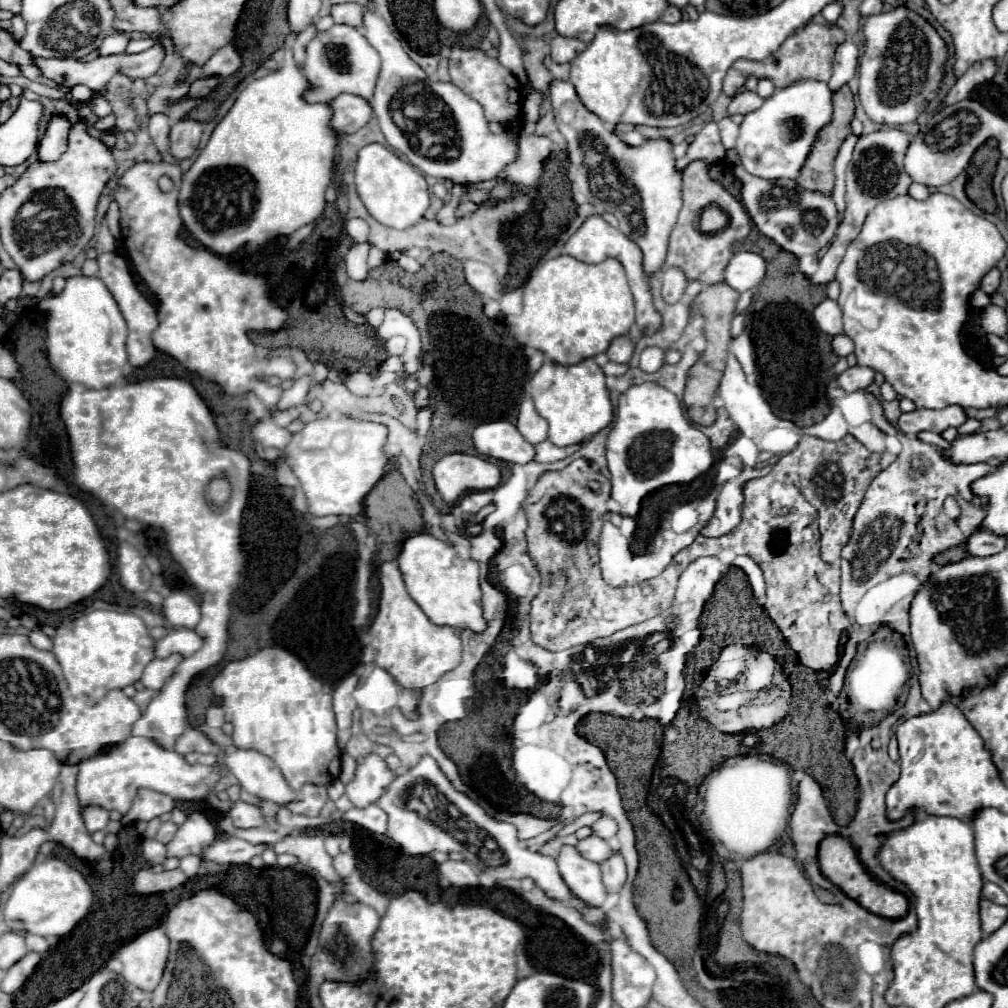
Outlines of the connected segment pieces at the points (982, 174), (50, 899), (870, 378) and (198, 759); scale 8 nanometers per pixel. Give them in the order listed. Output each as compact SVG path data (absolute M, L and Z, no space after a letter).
M988 139L972 157L970 165L968 165L968 183L966 183L966 193L968 197L986 213L994 213L996 207L996 199L992 193L992 177L996 171L1000 159L1000 151L998 151L998 143L994 139Z
M50 857L34 863L12 887L4 905L4 919L14 931L36 933L42 937L68 935L88 913L92 905L92 889L80 871L72 869L62 859Z
M856 365L856 367L846 369L842 375L838 375L838 385L840 385L844 391L852 393L852 391L858 391L858 389L866 389L866 387L870 387L870 385L874 383L874 375L876 375L874 369Z
M188 753L184 759L188 763L200 763L200 765L212 765L218 761L216 755L202 755L202 753Z

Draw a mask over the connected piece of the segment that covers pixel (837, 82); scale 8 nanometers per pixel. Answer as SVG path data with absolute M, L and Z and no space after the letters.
M844 41L840 47L836 47L836 59L834 59L834 75L828 81L828 87L832 91L840 89L844 83L848 83L858 67L858 47L850 41Z

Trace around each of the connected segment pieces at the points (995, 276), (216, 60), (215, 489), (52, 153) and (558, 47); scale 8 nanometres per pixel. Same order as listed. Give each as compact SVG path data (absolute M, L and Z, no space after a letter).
M992 269L992 271L982 279L980 289L982 289L984 293L992 295L992 293L998 289L998 285L1000 285L1000 271L998 271L998 269Z
M226 45L220 51L216 51L216 55L212 55L212 59L208 59L208 63L202 69L204 75L228 77L236 73L240 67L242 67L242 55L238 53L236 45Z
M220 475L220 477L214 477L206 489L206 497L208 501L212 501L214 505L222 505L230 499L230 481Z
M54 113L48 121L46 133L38 143L38 163L52 163L68 149L68 133L72 129L70 119L64 113Z
M556 35L550 43L552 47L552 59L556 63L570 63L578 53L582 53L586 49L586 43L578 41L578 39L572 39L572 37L562 37L562 35Z

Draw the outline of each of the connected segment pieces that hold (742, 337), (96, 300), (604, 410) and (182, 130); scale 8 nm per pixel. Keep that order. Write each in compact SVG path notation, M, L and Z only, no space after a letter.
M742 331L734 343L732 343L732 351L736 351L734 355L740 359L742 368L746 375L756 373L755 350L751 342L751 337L748 337L746 331Z
M84 275L68 277L64 289L58 295L46 295L38 303L38 307L48 315L48 319L46 319L48 361L52 363L52 367L56 369L56 373L62 379L66 379L68 383L82 383L92 389L104 389L104 387L116 385L124 377L126 363L128 363L126 345L124 345L126 335L128 335L128 327L124 323L118 303L114 301L112 293L108 291L108 287L104 285L102 279L84 277Z
M584 359L570 367L544 361L542 367L530 377L530 383L524 385L520 405L524 399L532 399L538 413L548 421L548 439L558 447L582 443L602 431L612 419L612 403L604 383L604 373L594 359Z
M180 119L172 125L170 131L170 153L176 159L192 157L198 149L202 137L202 123L194 119Z

